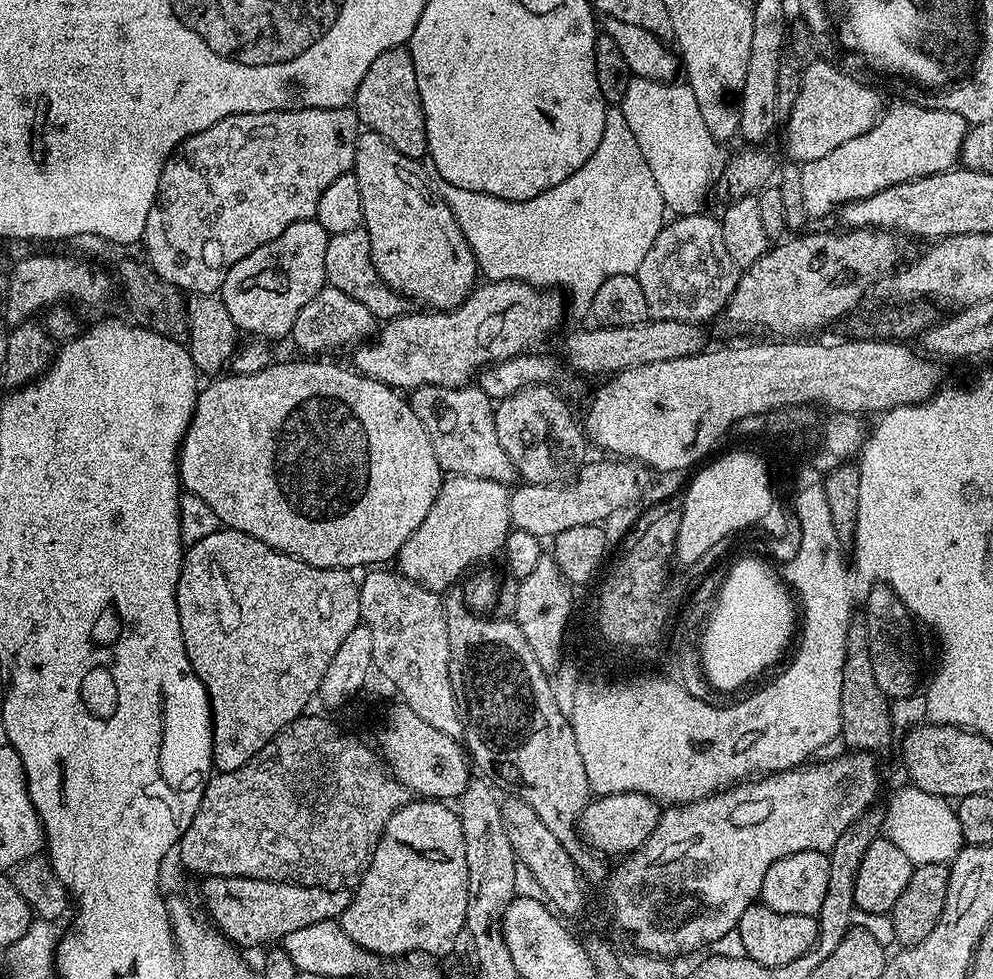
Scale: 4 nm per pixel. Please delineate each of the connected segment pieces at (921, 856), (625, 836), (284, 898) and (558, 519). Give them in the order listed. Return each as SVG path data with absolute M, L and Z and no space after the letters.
M915 785L900 789L885 807L883 831L913 865L948 864L956 859L964 846L964 834L957 814L949 801L941 796L932 796Z
M615 792L609 796L596 796L589 799L586 810L582 810L578 831L587 847L595 848L608 858L623 858L638 851L650 834L654 834L661 813L661 805L646 794Z
M211 876L201 884L204 902L221 935L233 945L258 946L272 938L283 939L294 930L317 922L335 920L349 908L351 889L304 887L277 880L246 879L237 876Z
M628 458L604 459L608 460L585 463L576 473L574 482L524 482L519 485L521 488L513 487L508 499L512 528L526 530L526 534L534 534L541 538L554 538L562 530L570 530L570 526L600 524L610 519L615 512L630 507L644 492L644 484L640 481L641 465Z

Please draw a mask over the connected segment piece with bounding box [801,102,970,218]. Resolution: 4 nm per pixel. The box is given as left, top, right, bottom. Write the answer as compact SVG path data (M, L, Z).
M914 102L896 104L885 111L876 124L858 138L850 138L850 142L842 142L838 150L830 150L822 158L807 161L802 167L803 201L809 217L828 216L844 205L870 198L870 194L878 194L878 190L886 190L886 186L894 186L898 182L906 182L914 178L922 178L930 174L944 172L948 168L957 167L960 160L962 142L966 138L970 125L962 118L962 114L954 114L945 108L923 108Z

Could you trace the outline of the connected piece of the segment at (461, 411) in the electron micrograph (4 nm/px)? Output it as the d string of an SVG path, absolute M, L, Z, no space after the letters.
M427 384L411 389L410 403L414 414L418 414L418 422L422 422L426 434L430 434L434 458L438 458L445 473L486 478L505 486L517 479L514 462L510 462L510 454L502 450L498 430L494 430L494 402L479 386L443 388Z

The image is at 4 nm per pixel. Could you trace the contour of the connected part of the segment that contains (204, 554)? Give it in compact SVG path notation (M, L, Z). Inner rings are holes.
M223 526L214 534L202 538L202 542L194 542L185 551L176 587L178 622L182 626L182 638L186 654L190 658L190 666L194 666L194 674L198 674L208 695L208 704L212 708L212 766L217 773L233 772L246 766L246 762L254 759L286 725L298 719L307 709L304 707L319 693L326 666L330 666L334 653L338 651L338 646L342 646L346 634L350 634L350 630L354 630L357 624L361 623L360 585L357 577L352 576L355 575L346 568L315 568L266 546L266 542L258 542L258 538L250 538L250 534L242 534L238 530Z

